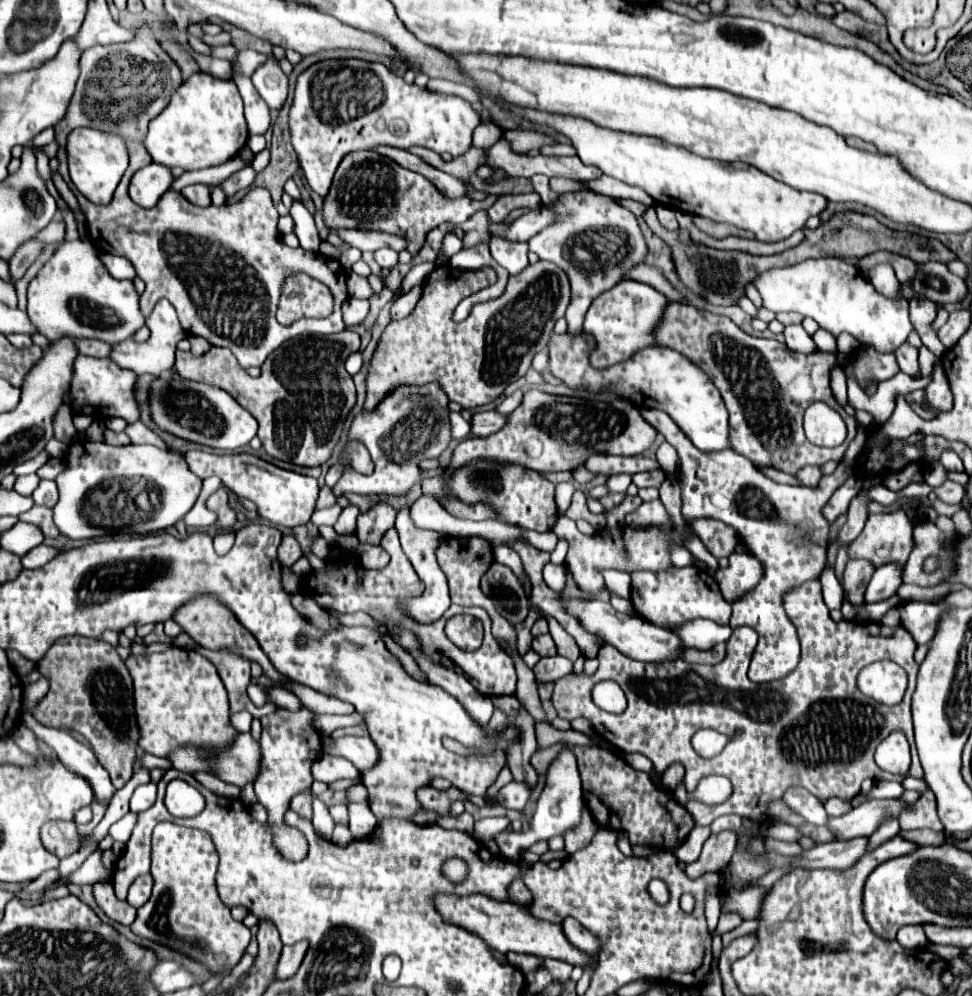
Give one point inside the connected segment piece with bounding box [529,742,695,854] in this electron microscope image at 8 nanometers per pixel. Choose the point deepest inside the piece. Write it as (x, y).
(619, 797)

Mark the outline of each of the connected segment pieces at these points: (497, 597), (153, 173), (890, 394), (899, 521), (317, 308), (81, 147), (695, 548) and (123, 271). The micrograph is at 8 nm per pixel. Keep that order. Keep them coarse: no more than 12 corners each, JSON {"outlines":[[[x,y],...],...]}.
{"outlines":[[[493,562],[481,590],[511,624],[527,618],[527,594],[507,566]],[[149,164],[135,172],[129,196],[153,208],[173,178],[169,168]],[[899,372],[867,394],[847,380],[849,404],[875,424],[893,414],[899,394],[925,388],[931,374],[913,380]],[[905,512],[871,514],[849,556],[905,564],[913,524]],[[291,276],[277,320],[325,318],[333,312],[327,286]],[[75,128],[69,174],[93,204],[109,204],[127,168],[121,134]],[[691,538],[687,550],[709,568],[717,570],[715,556],[699,538]],[[115,254],[99,258],[113,278],[133,280],[135,268]]]}

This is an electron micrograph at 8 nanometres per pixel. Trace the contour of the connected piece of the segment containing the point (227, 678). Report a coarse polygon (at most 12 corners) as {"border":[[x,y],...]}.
{"border":[[207,652],[229,692],[231,712],[247,710],[255,718],[275,712],[269,700],[255,706],[247,696],[251,668],[237,656]]}

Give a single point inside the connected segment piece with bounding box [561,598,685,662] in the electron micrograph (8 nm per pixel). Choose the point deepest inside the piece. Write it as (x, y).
(634, 636)

